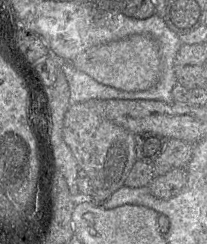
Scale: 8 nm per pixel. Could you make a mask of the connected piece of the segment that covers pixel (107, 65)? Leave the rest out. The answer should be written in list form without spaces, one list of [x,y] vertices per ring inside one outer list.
[[[134,34],[118,41],[93,46],[79,53],[72,64],[97,82],[123,91],[147,90],[160,77],[158,43],[144,34]]]

